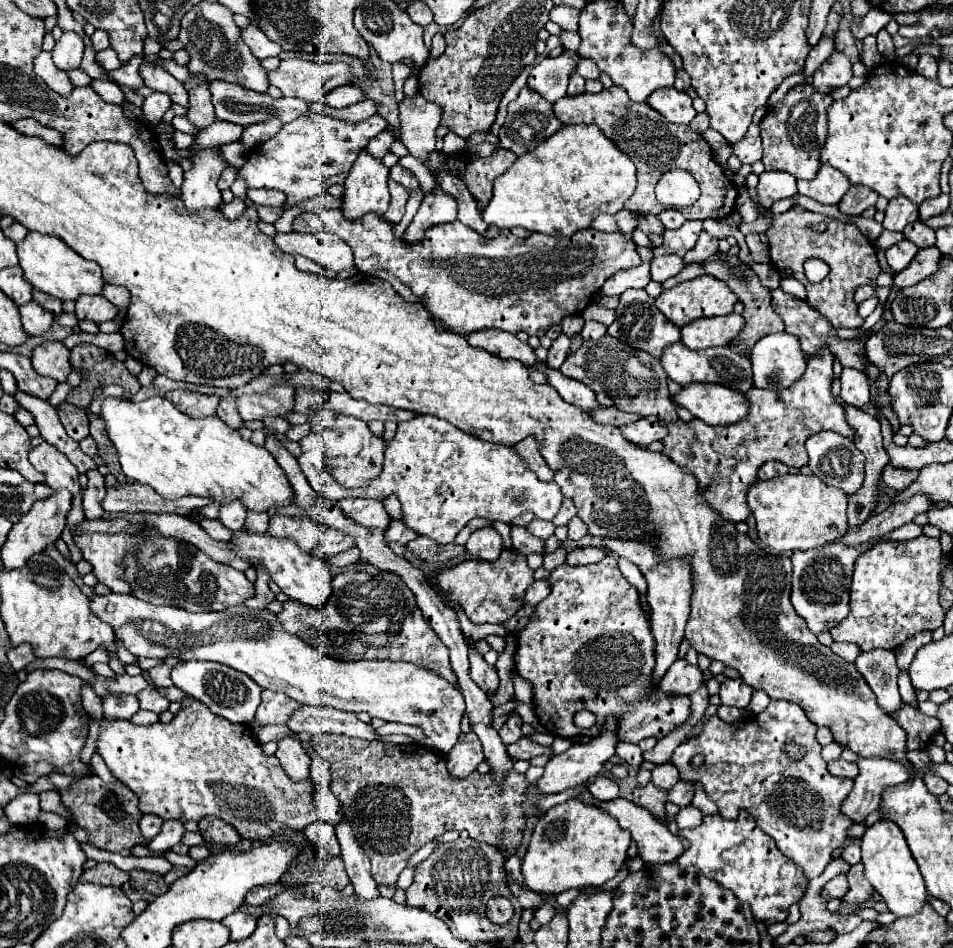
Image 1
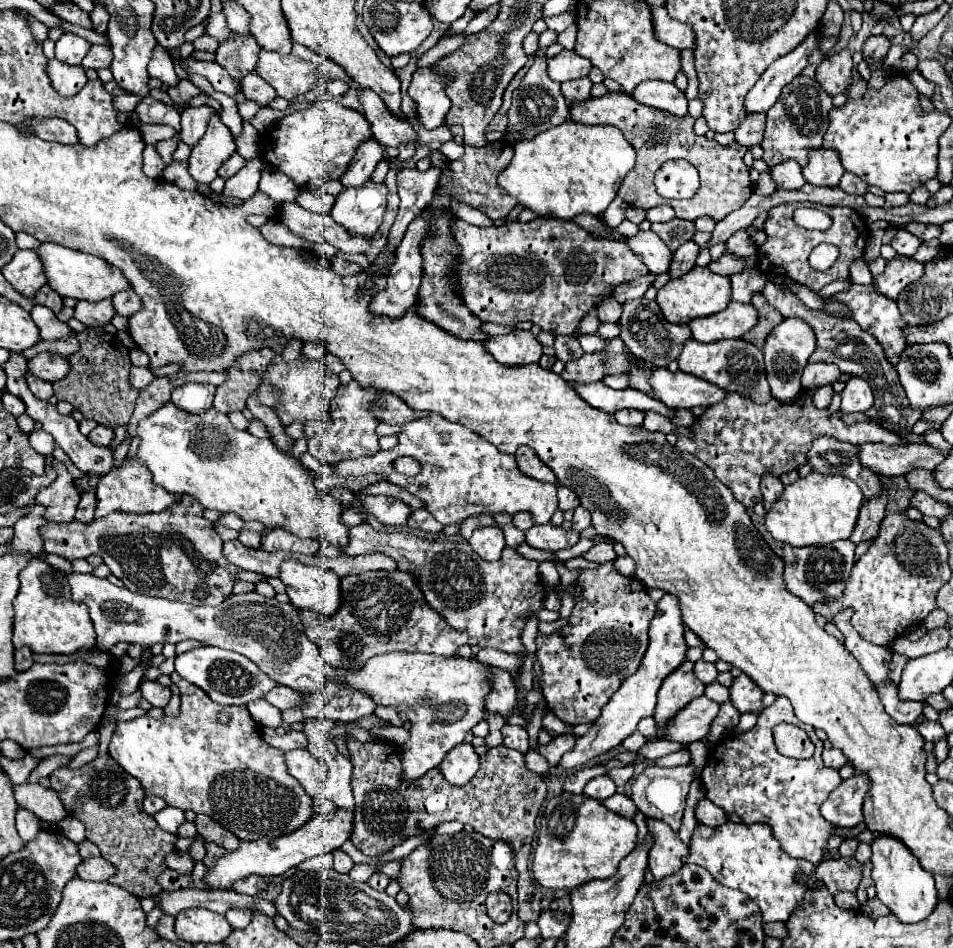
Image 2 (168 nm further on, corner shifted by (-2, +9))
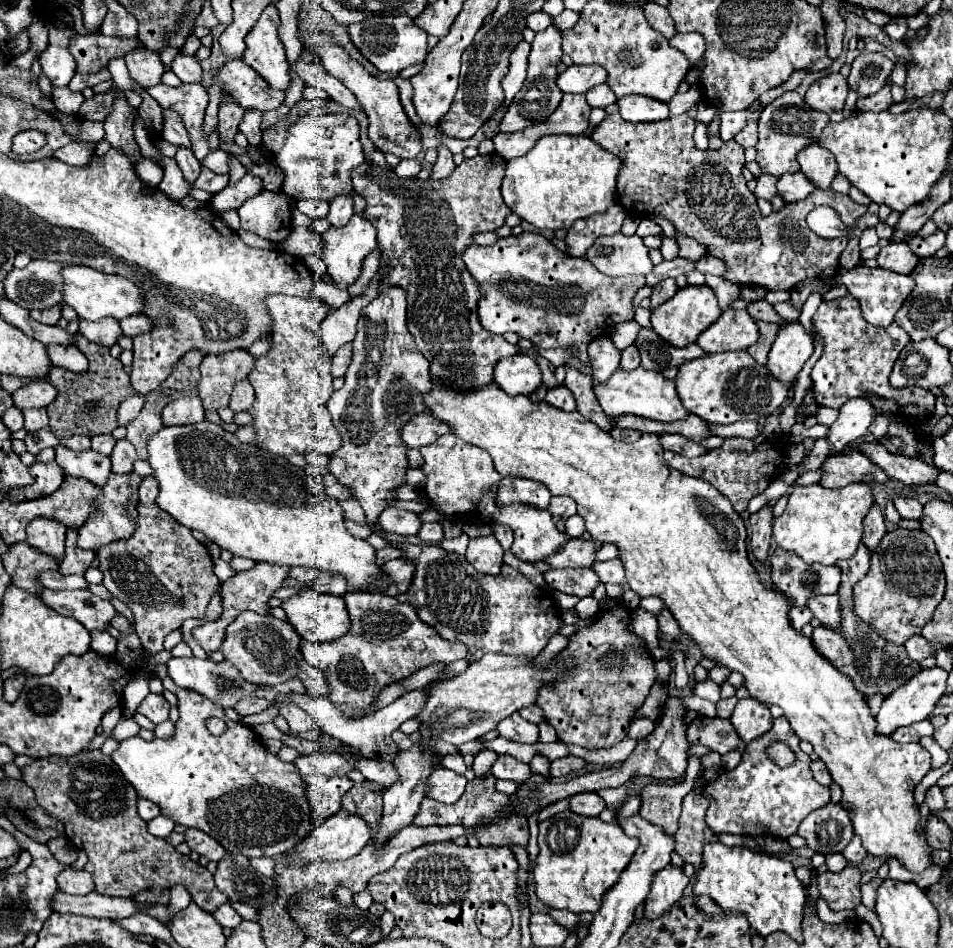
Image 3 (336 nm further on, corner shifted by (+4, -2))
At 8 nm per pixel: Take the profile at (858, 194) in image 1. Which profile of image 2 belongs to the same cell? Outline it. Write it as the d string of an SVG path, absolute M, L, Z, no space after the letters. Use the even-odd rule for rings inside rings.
M846 171L840 179L840 189L844 189L846 193L852 193L852 195L864 195L866 193L866 183L860 181L856 175Z

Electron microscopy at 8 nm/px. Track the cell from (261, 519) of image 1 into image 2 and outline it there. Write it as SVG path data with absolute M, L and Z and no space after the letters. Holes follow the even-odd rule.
M240 531L240 543L244 547L252 547L252 549L258 549L260 547L260 541L262 541L262 535L254 533L254 531Z

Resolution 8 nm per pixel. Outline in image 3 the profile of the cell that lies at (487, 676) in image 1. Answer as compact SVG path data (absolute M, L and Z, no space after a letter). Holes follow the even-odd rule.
M514 712L510 718L506 720L500 720L498 726L496 726L498 734L504 736L504 738L510 738L510 740L516 740L516 742L522 742L522 744L534 744L538 742L538 726L524 720L518 712Z

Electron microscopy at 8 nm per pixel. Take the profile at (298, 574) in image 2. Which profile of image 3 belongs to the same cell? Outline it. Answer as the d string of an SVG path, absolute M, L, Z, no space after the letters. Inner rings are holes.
M302 588L296 596L282 600L282 608L286 612L288 622L294 626L294 630L310 642L328 642L328 640L336 640L342 634L348 632L350 626L350 618L348 618L348 610L346 604L342 600L342 596L334 596L334 594L318 594L312 588Z

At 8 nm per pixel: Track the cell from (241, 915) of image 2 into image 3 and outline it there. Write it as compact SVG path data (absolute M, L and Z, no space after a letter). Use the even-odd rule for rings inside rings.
M222 904L222 906L214 912L214 918L216 918L218 924L224 926L224 928L236 928L236 926L242 922L242 918L238 916L238 912L236 912L230 904Z

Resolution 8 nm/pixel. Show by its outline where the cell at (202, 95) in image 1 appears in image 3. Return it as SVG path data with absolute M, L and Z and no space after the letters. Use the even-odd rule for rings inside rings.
M178 146L178 152L176 152L176 162L180 166L180 170L184 172L184 178L188 182L194 182L200 174L200 168L202 164L196 160L192 148L186 148L186 146Z

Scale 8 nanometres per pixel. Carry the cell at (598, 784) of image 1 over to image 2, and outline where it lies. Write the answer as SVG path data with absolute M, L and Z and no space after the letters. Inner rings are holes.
M608 775L594 777L584 787L584 795L592 797L592 799L598 799L598 801L604 801L604 799L608 799L614 793L616 793L616 785L614 785L614 781Z

